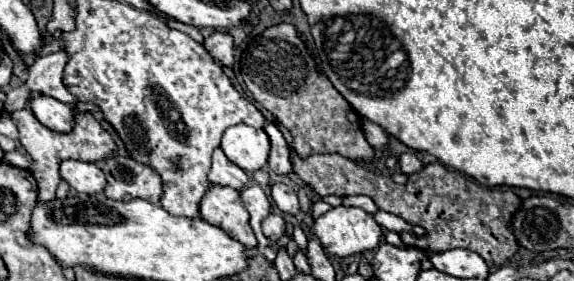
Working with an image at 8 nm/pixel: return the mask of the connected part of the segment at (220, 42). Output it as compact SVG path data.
M215 32L203 42L205 50L211 54L211 58L223 68L233 68L233 38L225 32Z

